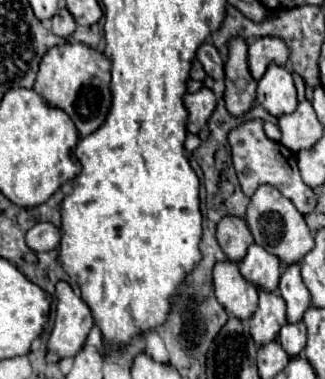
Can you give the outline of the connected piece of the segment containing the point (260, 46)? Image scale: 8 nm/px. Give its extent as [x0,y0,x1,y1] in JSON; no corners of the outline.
[247,37,289,81]

